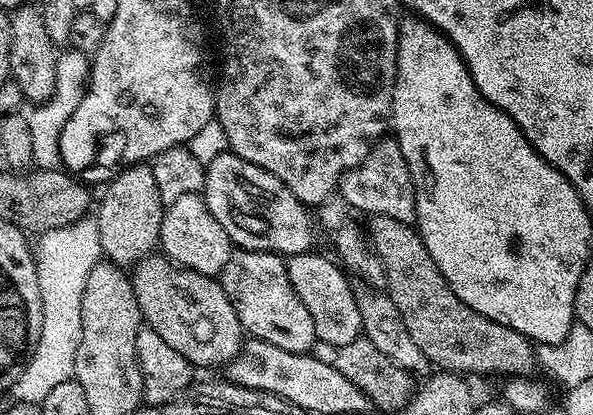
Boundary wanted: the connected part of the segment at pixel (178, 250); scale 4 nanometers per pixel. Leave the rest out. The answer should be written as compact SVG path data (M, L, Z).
M201 194L179 196L179 200L164 207L159 246L165 257L177 262L183 268L214 276L220 275L229 255L235 249L227 232L223 232L223 224L219 224L215 216L211 216Z

